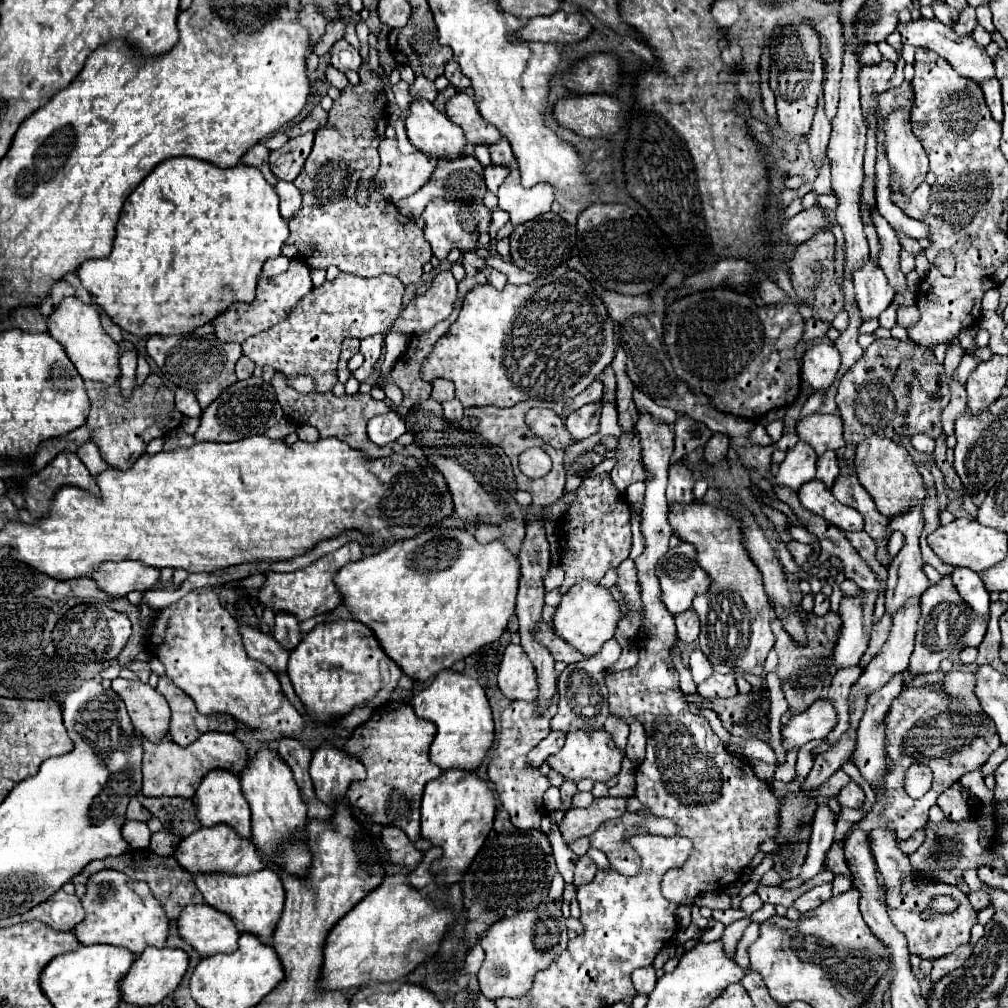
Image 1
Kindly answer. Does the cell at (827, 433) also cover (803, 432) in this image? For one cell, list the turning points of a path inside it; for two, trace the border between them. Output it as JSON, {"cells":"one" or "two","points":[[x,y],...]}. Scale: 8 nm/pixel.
{"cells":"one","points":[[825,429]]}

